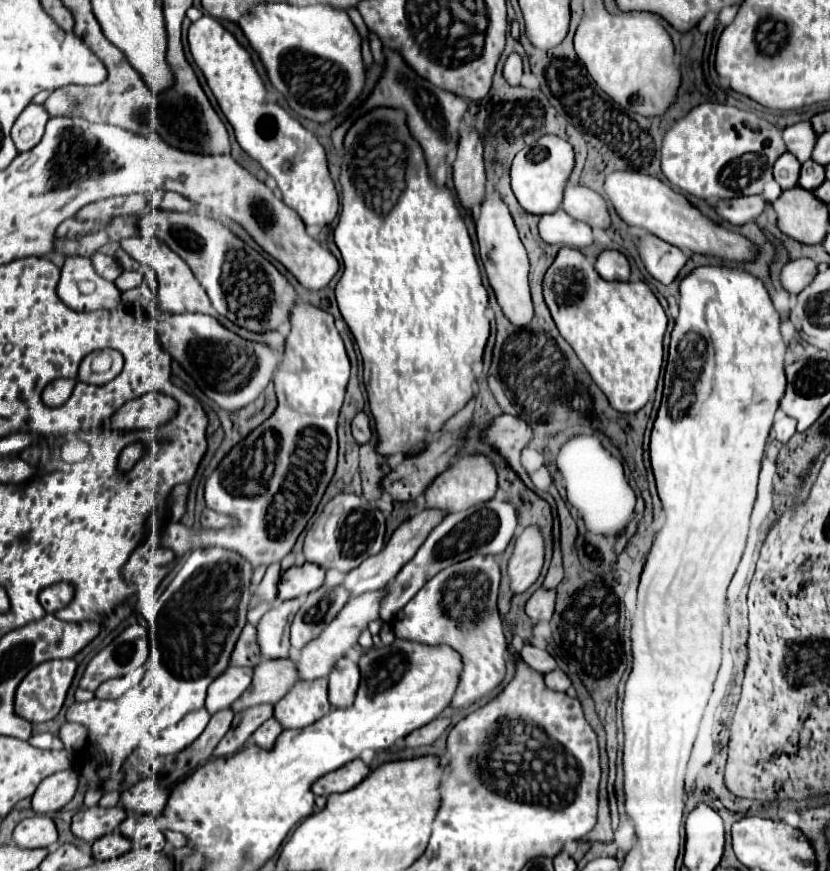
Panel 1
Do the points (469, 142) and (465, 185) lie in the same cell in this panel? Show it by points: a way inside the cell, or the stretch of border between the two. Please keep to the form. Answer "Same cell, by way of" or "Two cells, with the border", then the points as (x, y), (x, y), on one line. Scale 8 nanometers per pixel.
Same cell, by way of (467, 164)

